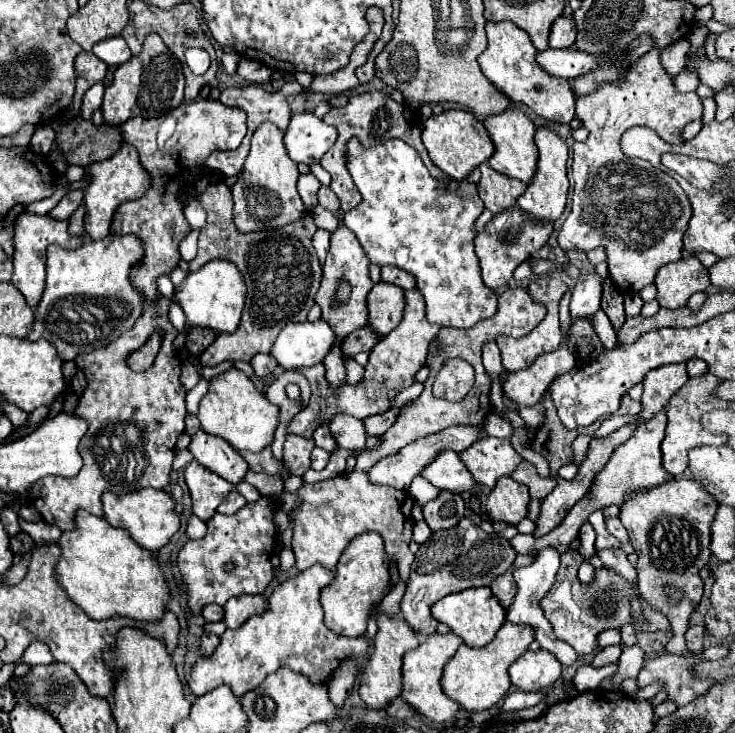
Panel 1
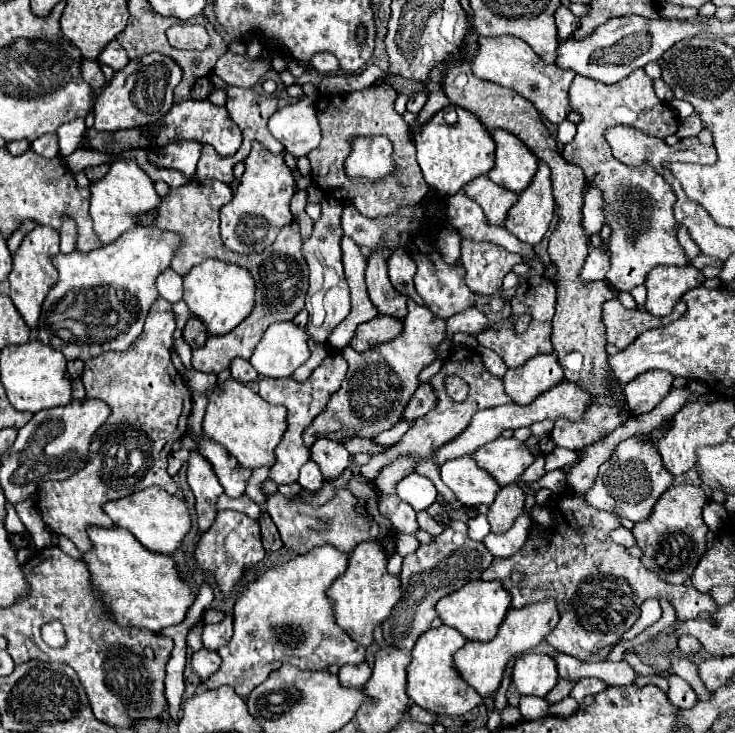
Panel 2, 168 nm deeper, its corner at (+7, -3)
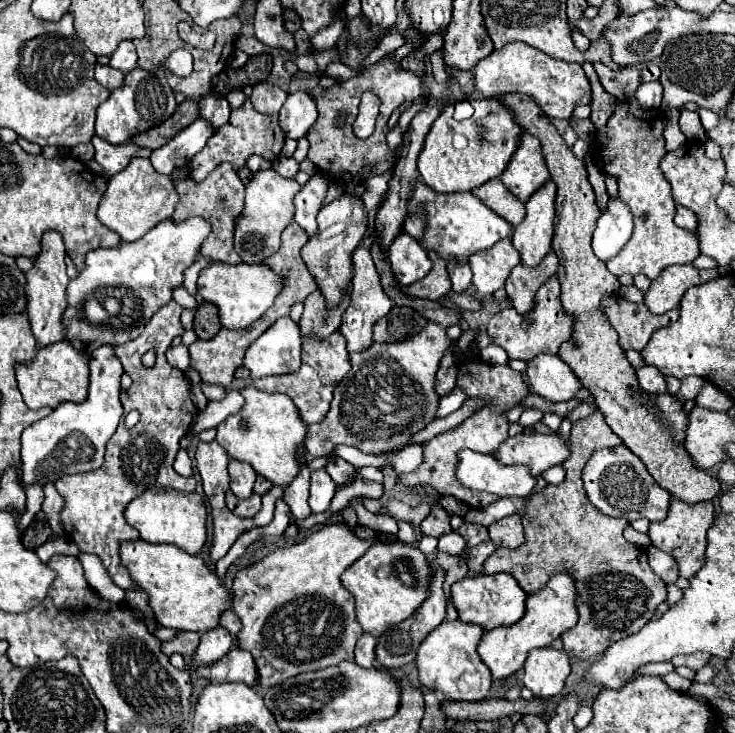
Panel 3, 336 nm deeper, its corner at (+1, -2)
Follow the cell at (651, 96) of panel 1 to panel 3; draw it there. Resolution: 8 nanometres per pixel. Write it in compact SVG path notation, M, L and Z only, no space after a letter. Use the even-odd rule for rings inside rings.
M594 63L602 87L616 99L616 107L608 123L596 131L594 147L598 151L598 163L602 171L618 181L620 199L630 207L634 215L634 231L630 241L624 245L616 259L608 261L606 267L612 275L620 277L622 273L646 275L656 279L662 269L670 265L692 263L698 251L698 239L694 233L676 227L676 201L672 197L672 185L658 169L660 159L666 155L666 115L660 109L642 109L636 99L636 91L642 85L640 71L614 71L602 63Z

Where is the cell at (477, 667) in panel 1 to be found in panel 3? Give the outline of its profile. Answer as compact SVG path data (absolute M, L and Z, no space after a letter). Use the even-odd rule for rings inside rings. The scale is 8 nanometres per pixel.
M554 575L540 593L530 595L526 599L526 613L520 621L516 621L510 627L486 631L482 635L476 651L478 651L480 659L484 661L484 665L490 669L492 679L506 679L512 673L516 673L518 669L522 669L530 649L548 647L566 629L576 625L576 619L578 619L578 611L576 611L574 581L568 575Z

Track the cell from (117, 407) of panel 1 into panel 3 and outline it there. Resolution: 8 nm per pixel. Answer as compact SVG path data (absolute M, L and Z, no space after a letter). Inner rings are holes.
M170 301L168 305L164 305L162 309L158 309L152 319L146 323L144 327L144 333L134 339L132 343L124 343L120 347L116 347L116 357L118 361L122 363L124 367L124 373L128 373L132 377L132 387L128 391L122 391L120 393L120 401L124 405L124 413L128 413L130 409L138 409L140 411L140 421L132 427L132 429L126 429L124 425L124 419L120 421L114 437L108 441L106 445L106 455L104 455L104 463L102 467L94 469L94 471L88 471L88 473L76 473L76 475L66 475L66 477L60 477L56 481L56 489L58 493L62 495L64 499L64 507L60 511L60 523L64 527L64 535L68 535L80 551L84 553L94 553L102 559L108 575L112 577L112 581L122 587L122 589L136 589L136 585L132 583L128 571L120 565L120 555L118 555L118 545L120 541L124 539L138 539L138 531L132 529L126 519L124 519L124 509L126 505L136 499L138 495L142 495L146 489L150 487L170 487L174 491L194 491L196 489L196 481L194 477L180 477L172 465L174 465L174 457L180 449L178 441L180 437L184 437L188 431L190 431L190 425L198 413L196 405L192 403L192 393L190 393L190 383L188 379L184 377L182 371L174 369L172 365L168 365L166 357L164 357L164 351L170 347L172 339L176 335L182 335L184 333L184 327L180 323L180 313L182 313L182 307L176 303L176 301ZM154 349L156 351L156 363L152 367L146 367L142 365L142 355L146 351Z

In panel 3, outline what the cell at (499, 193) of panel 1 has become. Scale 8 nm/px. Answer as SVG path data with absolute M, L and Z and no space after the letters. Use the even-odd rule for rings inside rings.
M490 179L484 185L476 187L472 191L486 207L490 207L494 213L498 213L502 219L506 219L510 225L518 225L524 219L524 203L516 199L500 179Z

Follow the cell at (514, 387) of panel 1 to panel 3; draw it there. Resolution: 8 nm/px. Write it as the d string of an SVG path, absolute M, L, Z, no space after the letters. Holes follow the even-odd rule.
M550 353L530 359L522 377L530 393L544 397L550 403L568 401L582 387L572 369L558 355Z

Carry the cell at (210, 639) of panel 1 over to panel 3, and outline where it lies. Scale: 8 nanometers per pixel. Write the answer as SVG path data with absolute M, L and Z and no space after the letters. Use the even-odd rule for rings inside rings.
M232 647L220 661L212 665L198 667L198 675L208 679L210 683L232 683L232 681L244 681L250 687L256 687L256 665L248 651L240 651Z

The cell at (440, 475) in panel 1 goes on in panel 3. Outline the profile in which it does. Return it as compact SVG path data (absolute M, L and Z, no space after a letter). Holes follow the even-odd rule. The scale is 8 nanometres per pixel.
M464 449L458 453L456 479L462 487L494 493L498 497L526 497L536 485L536 477L522 465L502 465L492 455Z

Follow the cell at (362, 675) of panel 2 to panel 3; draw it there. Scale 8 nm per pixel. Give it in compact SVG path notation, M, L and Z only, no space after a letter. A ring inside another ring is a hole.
M362 635L356 643L356 663L364 669L372 669L376 663L376 639L372 635Z

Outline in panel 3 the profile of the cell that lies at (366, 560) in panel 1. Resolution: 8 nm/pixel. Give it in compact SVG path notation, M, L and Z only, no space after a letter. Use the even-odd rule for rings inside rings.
M378 541L342 573L342 585L356 599L356 619L364 633L380 637L388 627L408 619L428 597L428 575L426 555L420 549L404 543Z

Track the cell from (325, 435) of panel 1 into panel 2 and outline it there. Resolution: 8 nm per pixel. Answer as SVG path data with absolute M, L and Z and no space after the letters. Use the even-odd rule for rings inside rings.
M320 438L310 448L312 460L320 466L326 480L334 480L342 474L344 468L350 466L350 454L346 452L344 444L334 442L330 438Z

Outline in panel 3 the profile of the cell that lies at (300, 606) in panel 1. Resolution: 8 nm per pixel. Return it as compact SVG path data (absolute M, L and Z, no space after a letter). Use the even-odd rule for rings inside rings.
M334 523L312 533L304 541L278 549L262 561L244 567L234 577L234 601L232 609L242 621L242 629L234 639L234 645L252 651L258 667L258 687L272 687L288 677L324 669L342 661L354 661L354 645L362 637L362 627L356 623L354 599L340 585L340 575L358 561L374 541L364 541L354 535L346 523Z

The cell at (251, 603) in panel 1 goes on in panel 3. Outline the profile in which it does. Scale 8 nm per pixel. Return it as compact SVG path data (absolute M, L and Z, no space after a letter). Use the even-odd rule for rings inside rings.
M214 627L206 633L202 633L200 645L196 649L196 655L192 659L190 669L196 669L198 665L210 665L224 657L232 647L232 635L224 627Z

